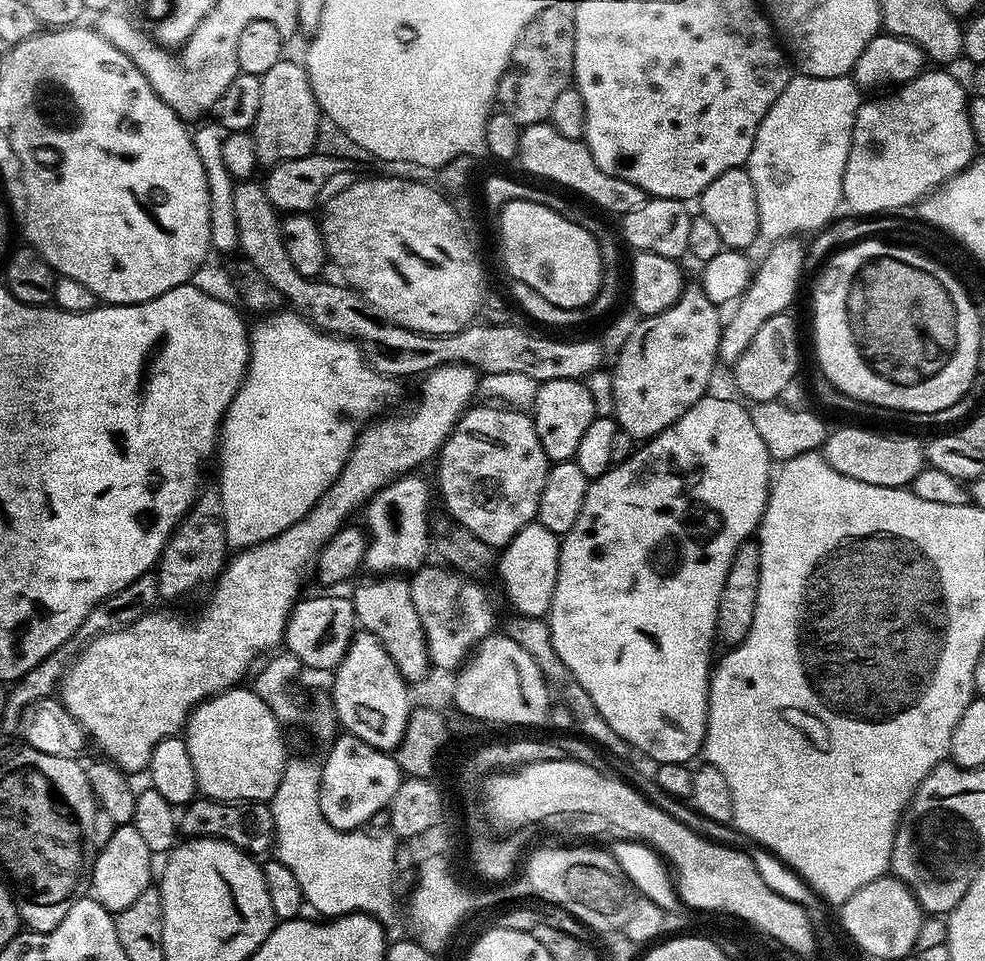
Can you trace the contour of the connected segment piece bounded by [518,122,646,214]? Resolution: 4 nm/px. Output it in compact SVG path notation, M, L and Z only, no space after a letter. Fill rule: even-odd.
M545 122L542 124L529 124L520 134L520 154L518 164L521 164L532 176L541 176L544 180L553 180L580 196L585 196L592 204L605 208L608 212L623 214L642 206L646 199L646 193L638 186L626 182L622 178L614 178L606 174L594 162L587 144L583 140L574 138L562 138L558 130Z

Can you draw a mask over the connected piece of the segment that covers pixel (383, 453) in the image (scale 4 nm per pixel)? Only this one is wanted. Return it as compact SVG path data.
M447 364L436 368L419 381L420 397L416 400L416 412L404 412L401 416L381 415L365 424L350 450L346 466L317 504L297 524L282 530L282 534L255 544L252 548L239 549L223 565L211 589L212 597L208 604L201 606L197 616L187 620L176 612L150 610L138 618L138 622L122 630L104 632L83 645L62 681L62 703L83 726L91 741L106 752L104 754L111 763L129 774L143 773L154 754L154 746L177 735L187 725L188 717L197 704L217 696L219 692L237 687L243 681L240 679L247 674L248 667L263 652L271 653L281 647L288 615L302 596L300 583L315 565L316 557L326 542L330 542L330 538L334 538L334 534L338 534L338 530L349 523L348 516L355 512L357 515L368 500L378 494L378 490L399 476L415 473L419 464L426 463L431 456L433 459L439 453L452 429L473 403L472 395L477 395L481 379L481 373L469 364Z

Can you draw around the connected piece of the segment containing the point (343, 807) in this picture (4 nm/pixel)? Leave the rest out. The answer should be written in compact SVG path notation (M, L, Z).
M349 732L337 735L331 741L330 747L332 749L329 750L328 757L322 760L320 764L320 805L322 806L322 814L327 816L330 823L336 825L338 830L350 832L353 831L354 826L367 825L364 823L367 822L368 816L375 814L376 808L387 809L389 802L394 798L394 794L398 794L402 771L392 752L378 750L374 746L362 742L362 738L358 738Z

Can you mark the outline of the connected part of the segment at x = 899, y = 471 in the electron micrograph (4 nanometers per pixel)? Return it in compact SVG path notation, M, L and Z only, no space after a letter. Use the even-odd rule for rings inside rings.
M835 428L824 440L822 455L838 474L883 488L908 488L913 478L926 466L926 448L912 436L891 436L868 428Z

